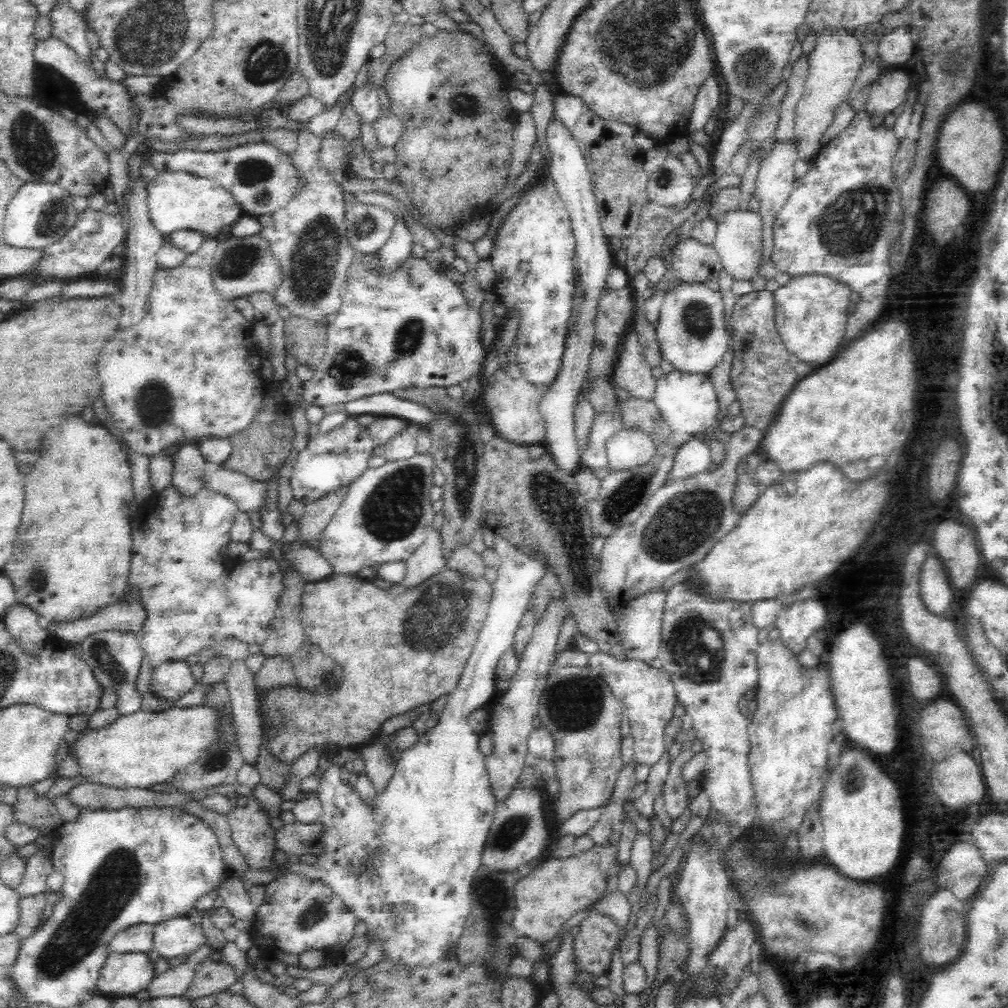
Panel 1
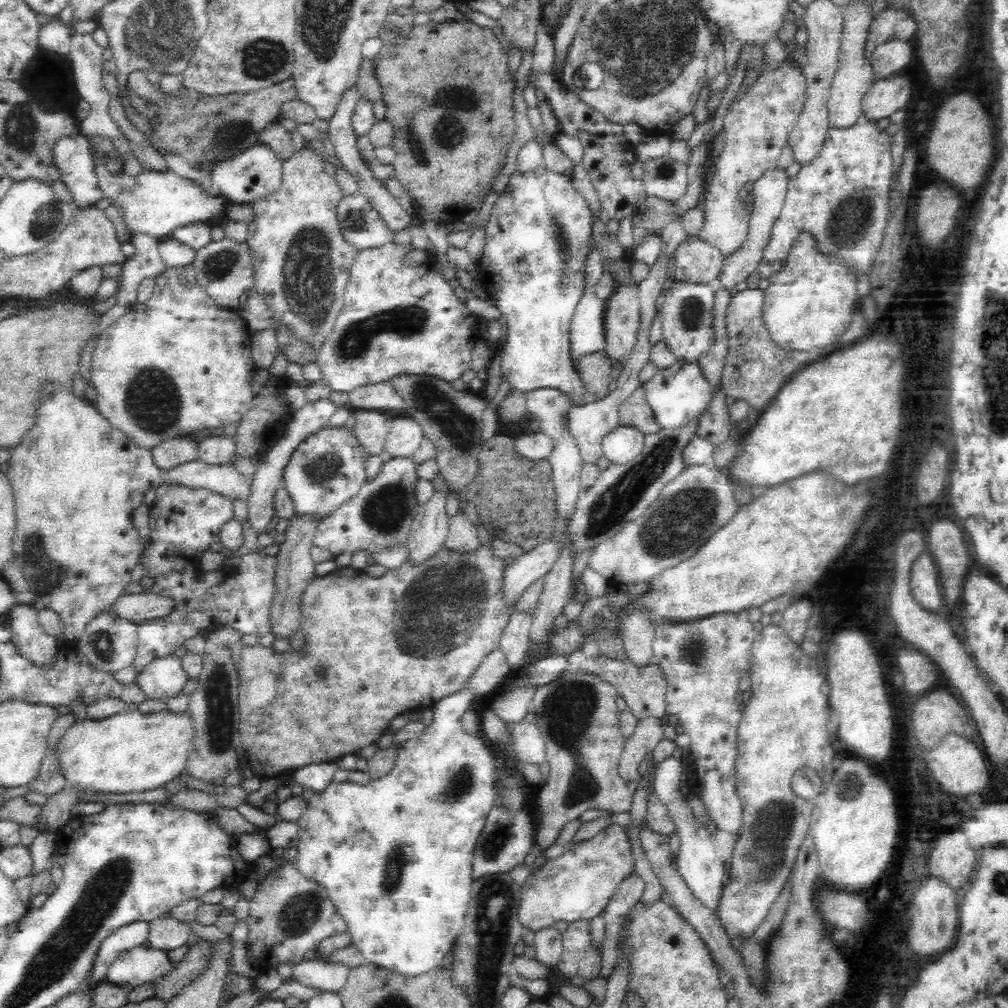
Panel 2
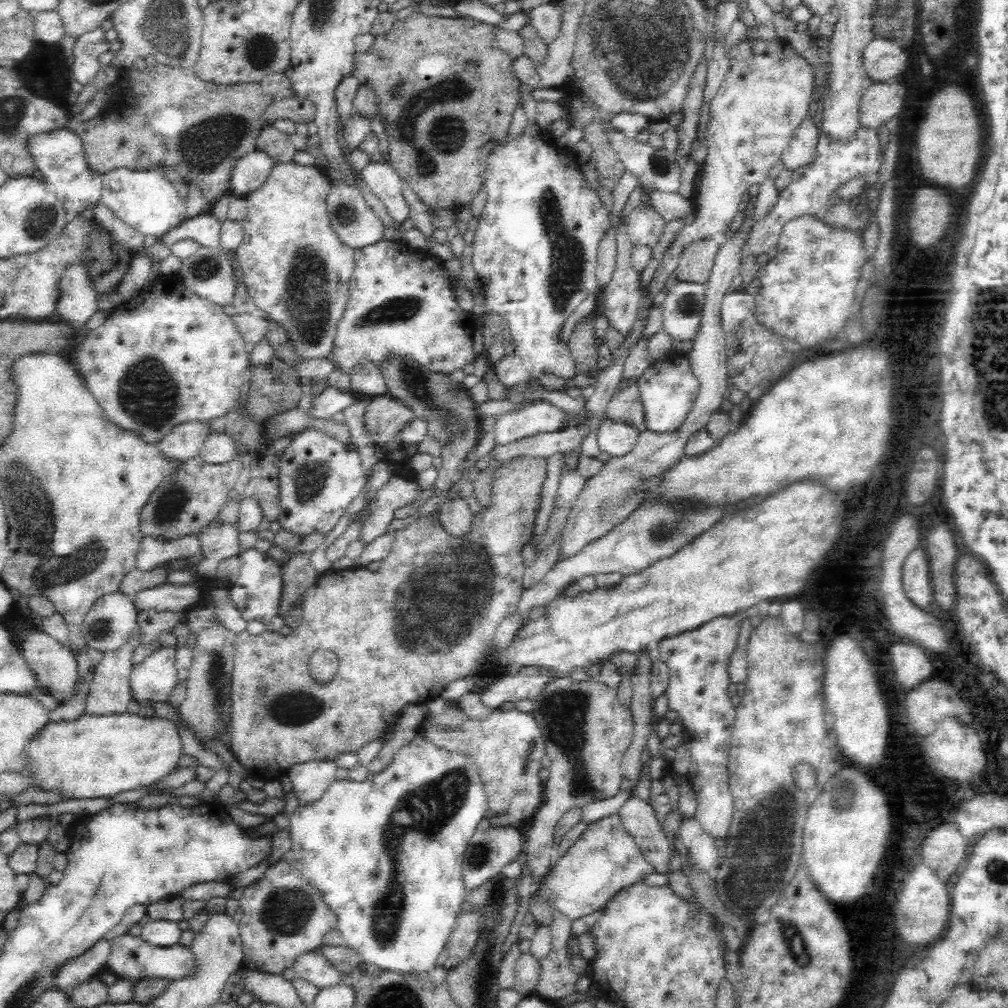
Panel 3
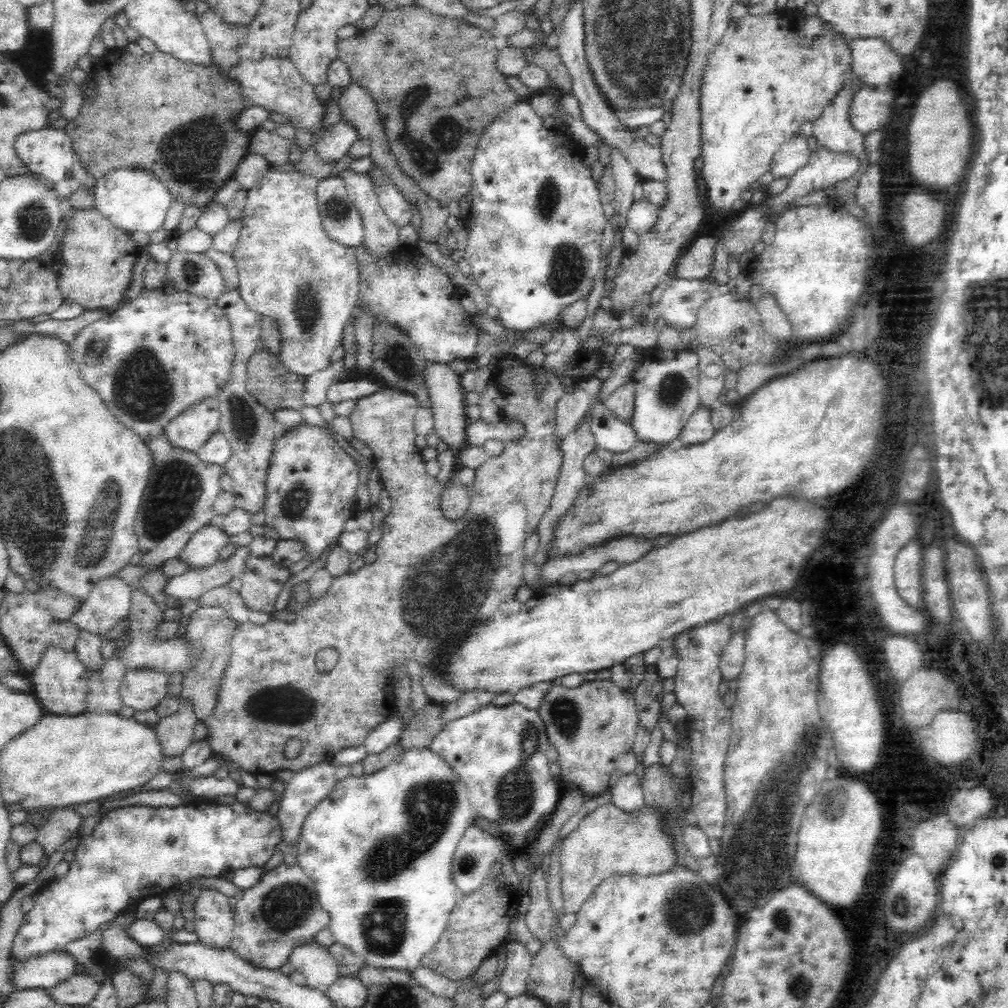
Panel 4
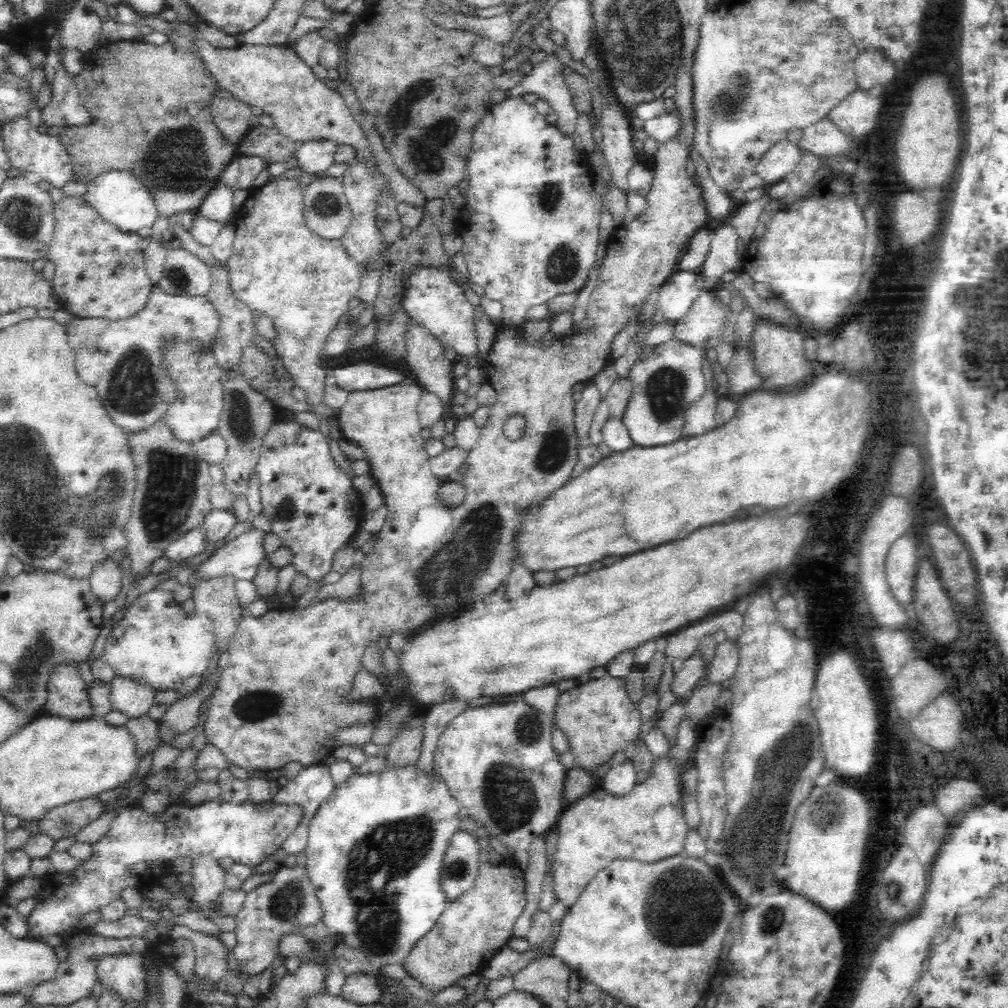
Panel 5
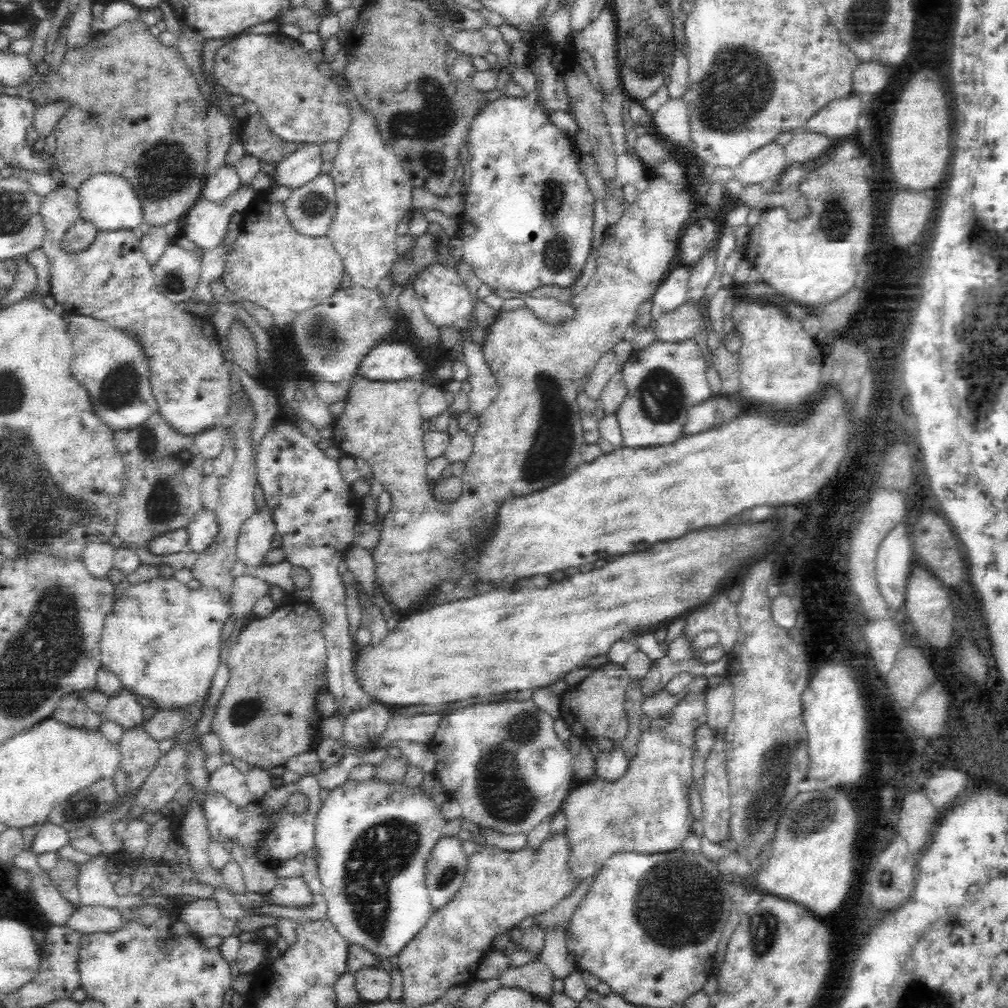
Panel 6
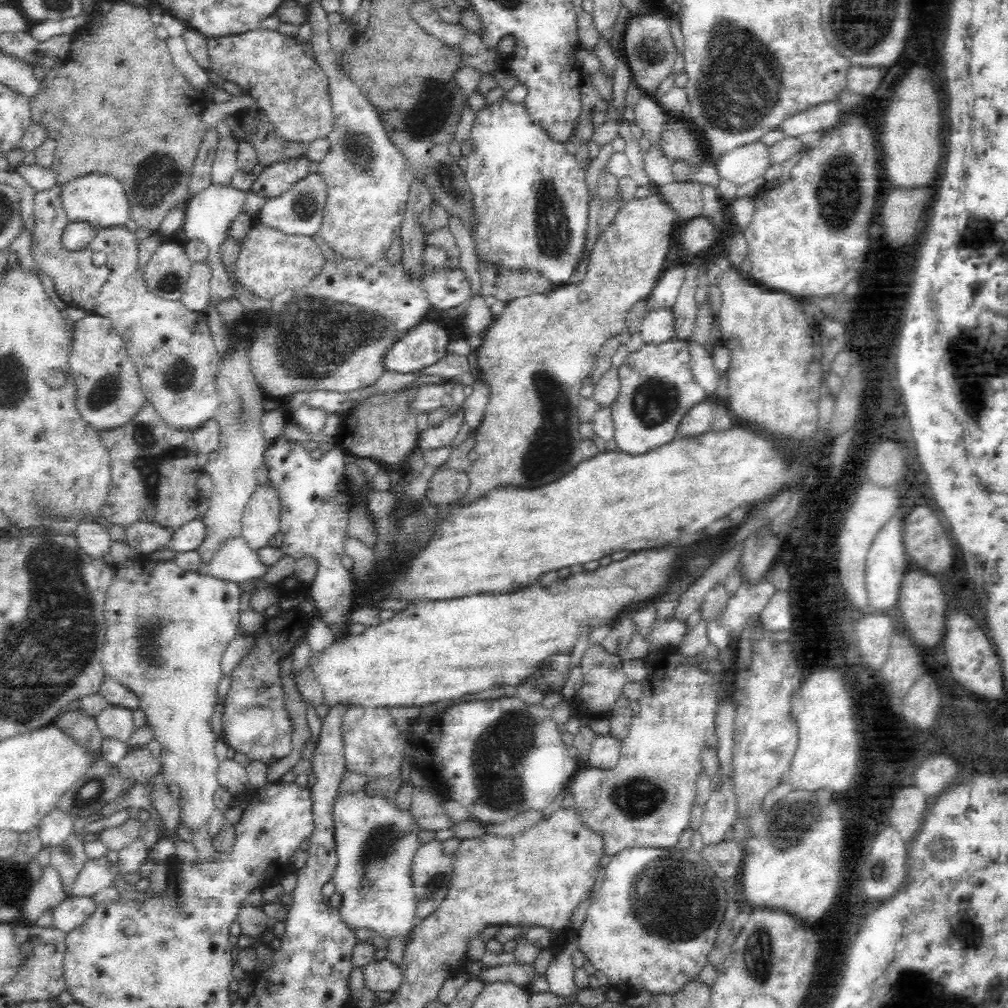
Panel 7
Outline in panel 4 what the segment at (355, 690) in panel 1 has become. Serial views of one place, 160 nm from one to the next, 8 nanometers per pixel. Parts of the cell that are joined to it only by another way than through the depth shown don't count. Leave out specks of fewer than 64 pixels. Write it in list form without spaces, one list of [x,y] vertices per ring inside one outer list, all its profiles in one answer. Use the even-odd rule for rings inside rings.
[[[581,348],[578,353],[573,354],[566,361],[560,362],[560,364],[544,364],[541,365],[542,372],[546,376],[546,384],[542,388],[542,392],[538,394],[536,390],[536,378],[538,378],[538,372],[534,366],[526,363],[526,358],[516,358],[516,356],[510,357],[507,354],[504,358],[495,361],[492,374],[489,382],[494,383],[500,396],[504,396],[506,404],[500,408],[500,412],[504,418],[519,418],[523,420],[526,425],[526,436],[520,441],[515,443],[505,442],[504,448],[500,455],[496,457],[487,457],[486,460],[480,462],[480,466],[476,466],[475,478],[469,488],[470,504],[468,510],[460,516],[460,518],[446,518],[443,514],[443,508],[441,507],[441,492],[444,484],[438,482],[436,476],[432,476],[428,472],[426,461],[422,456],[421,449],[418,448],[414,438],[418,434],[415,431],[415,414],[418,410],[419,404],[416,396],[411,392],[406,392],[404,389],[386,386],[380,389],[378,392],[368,396],[362,396],[354,400],[352,412],[349,412],[348,422],[350,424],[350,434],[358,438],[358,440],[364,442],[370,449],[371,459],[373,464],[380,474],[380,483],[384,485],[384,488],[389,493],[391,498],[390,512],[385,515],[383,524],[381,525],[381,538],[375,548],[376,559],[372,564],[364,564],[358,570],[351,575],[344,575],[335,578],[332,588],[328,590],[328,594],[322,597],[316,602],[306,605],[303,610],[296,613],[296,618],[292,622],[286,622],[282,618],[271,617],[268,622],[264,624],[252,624],[252,622],[240,623],[234,631],[231,640],[232,654],[228,660],[228,666],[226,666],[221,679],[220,685],[217,689],[216,702],[212,706],[212,712],[208,712],[208,716],[202,721],[208,728],[207,741],[210,743],[214,753],[222,755],[226,760],[232,762],[237,768],[242,768],[244,772],[249,772],[255,775],[263,773],[274,773],[278,769],[294,770],[296,773],[305,769],[306,767],[320,764],[323,761],[331,759],[340,749],[348,746],[358,746],[365,744],[366,734],[374,728],[380,722],[384,722],[388,718],[388,714],[394,708],[394,692],[392,682],[388,680],[390,678],[390,664],[396,660],[400,662],[402,658],[411,656],[420,660],[424,665],[428,665],[428,662],[432,660],[432,656],[436,654],[436,650],[440,646],[444,646],[448,640],[460,636],[460,632],[464,632],[464,628],[468,628],[468,624],[472,624],[472,620],[484,620],[484,616],[492,616],[492,612],[500,606],[500,601],[515,598],[516,591],[521,584],[523,576],[523,549],[525,546],[525,540],[532,535],[536,535],[538,532],[539,522],[543,518],[543,514],[551,507],[551,500],[555,495],[555,488],[559,482],[560,471],[563,468],[564,451],[563,441],[556,436],[556,419],[557,419],[557,406],[558,401],[566,394],[566,383],[572,381],[585,381],[602,368],[604,364],[602,348],[599,349],[584,349]],[[326,647],[335,648],[339,652],[339,658],[334,665],[334,668],[330,670],[319,670],[317,667],[317,654],[319,650]],[[288,740],[298,740],[302,745],[302,750],[295,759],[287,759],[284,755],[284,746]]]

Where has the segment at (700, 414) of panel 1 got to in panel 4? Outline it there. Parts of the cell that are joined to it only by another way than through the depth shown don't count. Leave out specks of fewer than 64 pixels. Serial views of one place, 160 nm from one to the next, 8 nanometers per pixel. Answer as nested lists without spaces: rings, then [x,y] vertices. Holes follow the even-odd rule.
[[[652,346],[641,351],[631,379],[634,402],[629,420],[640,443],[658,446],[677,443],[684,424],[701,402],[699,361],[698,352],[692,347],[662,351],[658,346]]]

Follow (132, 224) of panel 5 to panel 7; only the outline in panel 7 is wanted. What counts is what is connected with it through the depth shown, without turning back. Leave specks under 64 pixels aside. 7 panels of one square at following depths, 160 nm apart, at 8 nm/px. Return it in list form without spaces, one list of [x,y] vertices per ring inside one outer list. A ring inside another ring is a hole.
[[[101,173],[76,176],[60,185],[60,201],[62,212],[70,223],[88,223],[96,229],[124,225],[129,218],[124,189],[116,179]]]

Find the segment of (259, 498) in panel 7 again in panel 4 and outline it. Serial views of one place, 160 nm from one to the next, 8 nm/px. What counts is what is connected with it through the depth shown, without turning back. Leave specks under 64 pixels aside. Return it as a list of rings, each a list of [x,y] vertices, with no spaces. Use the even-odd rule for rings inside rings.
[[[240,546],[228,558],[217,559],[209,566],[188,569],[184,574],[170,578],[166,593],[181,600],[197,599],[212,588],[227,586],[232,580],[241,579],[253,557],[249,546]]]

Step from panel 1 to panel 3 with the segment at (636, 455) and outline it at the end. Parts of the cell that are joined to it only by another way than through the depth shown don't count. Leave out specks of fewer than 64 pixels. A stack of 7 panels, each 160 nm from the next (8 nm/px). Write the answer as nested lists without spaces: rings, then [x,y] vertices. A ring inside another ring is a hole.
[[[605,417],[594,432],[601,452],[608,452],[611,457],[628,454],[639,437],[639,430],[620,420]]]

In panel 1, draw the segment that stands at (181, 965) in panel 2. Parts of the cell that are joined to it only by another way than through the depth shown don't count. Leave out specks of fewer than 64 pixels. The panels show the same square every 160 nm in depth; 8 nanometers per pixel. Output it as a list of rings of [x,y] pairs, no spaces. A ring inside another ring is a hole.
[[[212,959],[202,960],[192,970],[190,984],[182,990],[180,996],[186,997],[189,1001],[198,997],[208,996],[212,993],[224,992],[236,981],[234,967],[224,961]]]

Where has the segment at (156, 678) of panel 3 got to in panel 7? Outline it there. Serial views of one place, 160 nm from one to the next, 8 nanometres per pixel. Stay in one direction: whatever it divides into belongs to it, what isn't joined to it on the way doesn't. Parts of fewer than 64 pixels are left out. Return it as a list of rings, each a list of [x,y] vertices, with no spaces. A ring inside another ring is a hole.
[[[108,705],[98,716],[95,716],[96,728],[102,738],[126,742],[135,731],[132,725],[132,711],[122,707]]]

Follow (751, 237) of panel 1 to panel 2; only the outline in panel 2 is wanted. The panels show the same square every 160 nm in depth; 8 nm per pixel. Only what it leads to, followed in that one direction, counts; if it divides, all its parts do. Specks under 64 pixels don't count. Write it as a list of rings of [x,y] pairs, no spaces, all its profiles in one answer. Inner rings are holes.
[[[786,59],[774,70],[762,69],[756,82],[728,104],[722,128],[724,148],[722,152],[718,152],[718,158],[713,161],[714,170],[702,186],[702,224],[696,232],[687,233],[686,237],[696,237],[716,245],[723,256],[728,256],[728,252],[732,252],[732,248],[736,248],[740,240],[744,240],[749,215],[740,200],[740,190],[777,168],[776,162],[782,148],[788,144],[789,134],[794,130],[808,100],[805,75],[803,68],[790,66],[790,61]]]

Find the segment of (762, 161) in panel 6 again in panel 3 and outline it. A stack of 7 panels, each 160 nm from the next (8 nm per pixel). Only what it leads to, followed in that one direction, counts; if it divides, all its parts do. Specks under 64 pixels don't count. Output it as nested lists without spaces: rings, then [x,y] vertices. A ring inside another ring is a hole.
[[[806,116],[803,123],[791,135],[787,147],[780,154],[784,168],[794,171],[796,168],[807,165],[813,158],[818,138],[814,121]]]

